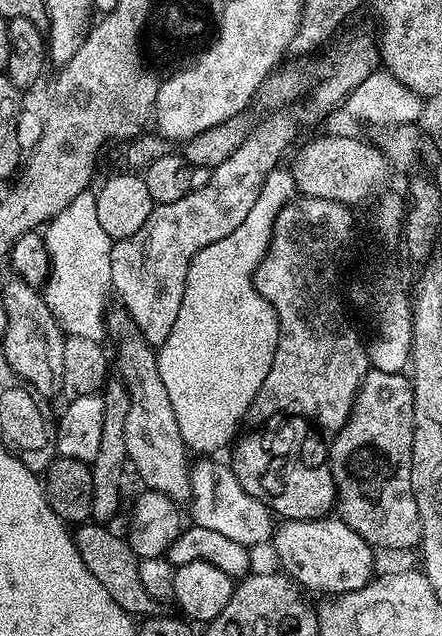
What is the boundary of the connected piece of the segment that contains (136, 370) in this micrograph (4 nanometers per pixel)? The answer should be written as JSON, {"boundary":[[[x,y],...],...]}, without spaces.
{"boundary":[[[115,308],[106,316],[105,325],[108,332],[117,339],[119,347],[117,365],[121,371],[120,378],[131,397],[131,408],[125,419],[125,449],[130,466],[147,482],[152,491],[159,491],[176,501],[186,500],[191,494],[191,471],[189,468],[189,448],[181,437],[181,429],[177,425],[177,417],[173,413],[173,405],[169,401],[169,393],[165,393],[165,383],[161,381],[158,356],[154,348],[139,335],[130,316],[123,310]]]}

